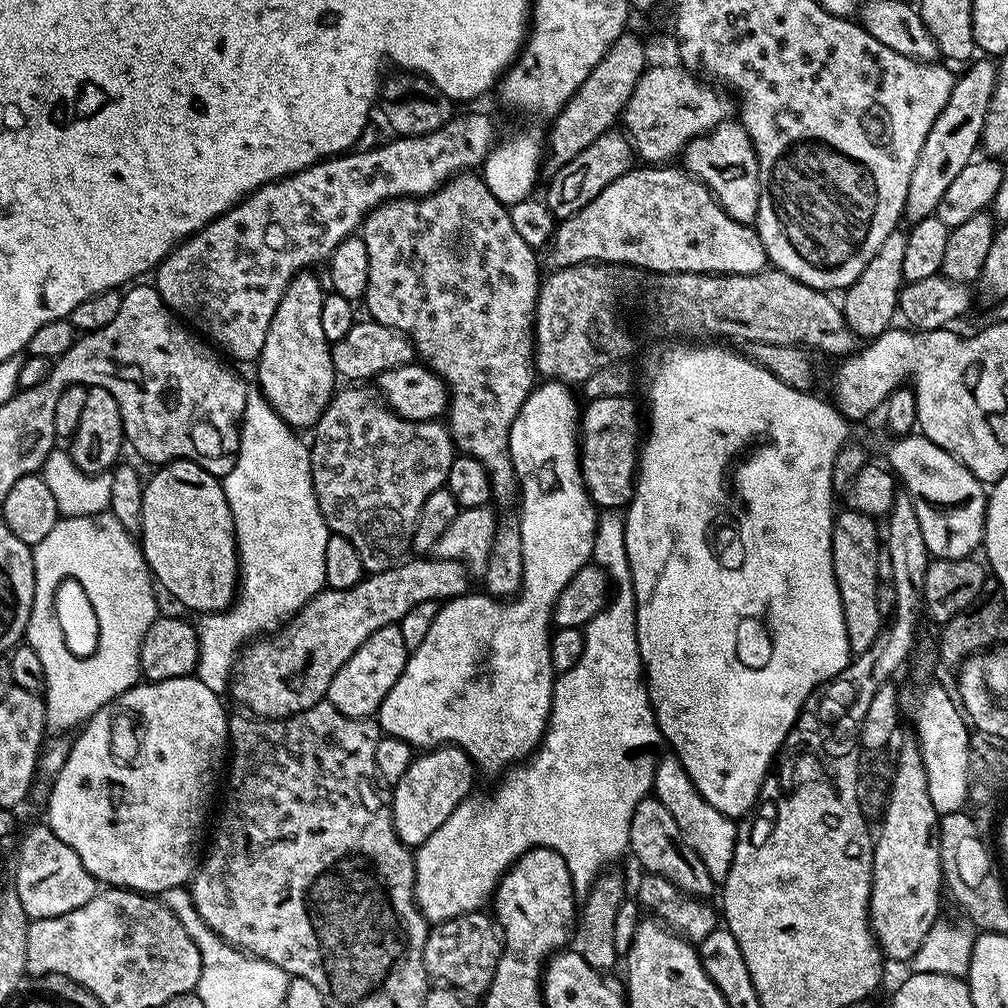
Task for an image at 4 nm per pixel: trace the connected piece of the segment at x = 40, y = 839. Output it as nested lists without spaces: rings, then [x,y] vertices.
[[[47,823],[36,824],[20,840],[18,851],[21,862],[18,867],[17,888],[22,900],[23,909],[28,919],[58,918],[58,914],[70,914],[70,910],[78,910],[90,902],[98,891],[98,882],[82,866],[82,858],[54,834]]]

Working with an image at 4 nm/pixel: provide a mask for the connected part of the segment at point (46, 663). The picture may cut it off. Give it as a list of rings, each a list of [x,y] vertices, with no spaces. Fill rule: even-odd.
[[[135,535],[130,537],[130,548],[114,550],[114,554],[106,554],[106,562],[90,562],[90,566],[92,564],[96,566],[98,576],[82,574],[79,578],[86,580],[84,584],[100,616],[100,651],[91,658],[74,658],[64,641],[62,626],[56,620],[55,598],[57,590],[68,577],[78,578],[78,562],[76,566],[70,566],[68,562],[34,560],[34,606],[26,622],[24,640],[42,662],[42,695],[48,715],[47,727],[56,734],[67,733],[67,728],[75,724],[83,725],[99,708],[116,700],[126,690],[136,687],[141,679],[142,638],[146,638],[146,630],[150,630],[158,615],[158,588],[144,560],[144,549]]]

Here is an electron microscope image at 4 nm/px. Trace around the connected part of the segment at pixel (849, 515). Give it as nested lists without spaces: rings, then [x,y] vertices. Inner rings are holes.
[[[844,510],[835,517],[832,525],[832,565],[838,582],[838,598],[842,598],[842,614],[846,618],[846,636],[853,654],[870,650],[874,638],[878,638],[886,619],[878,612],[877,589],[881,582],[878,576],[878,550],[882,532],[876,529],[873,517]]]

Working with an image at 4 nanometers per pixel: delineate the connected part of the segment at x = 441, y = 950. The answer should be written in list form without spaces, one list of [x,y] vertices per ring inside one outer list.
[[[484,910],[467,912],[458,918],[432,924],[424,947],[424,961],[429,977],[468,998],[480,998],[487,993],[488,987],[494,982],[500,956],[504,953],[500,925],[486,913]]]

